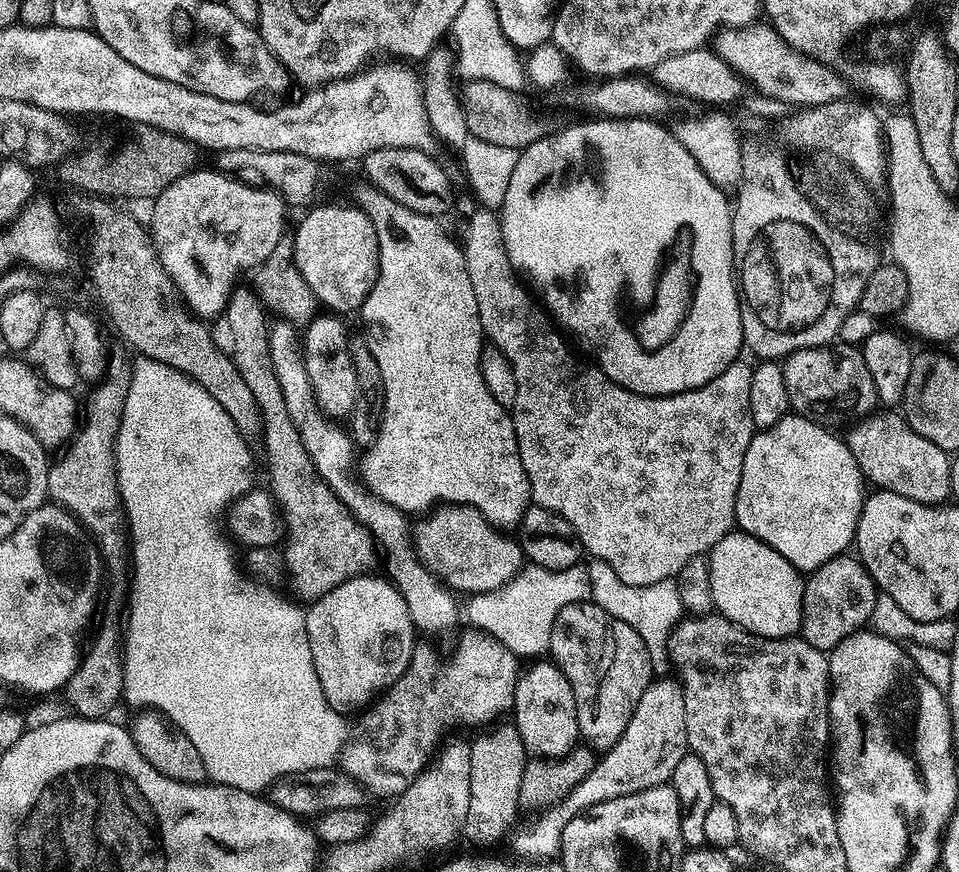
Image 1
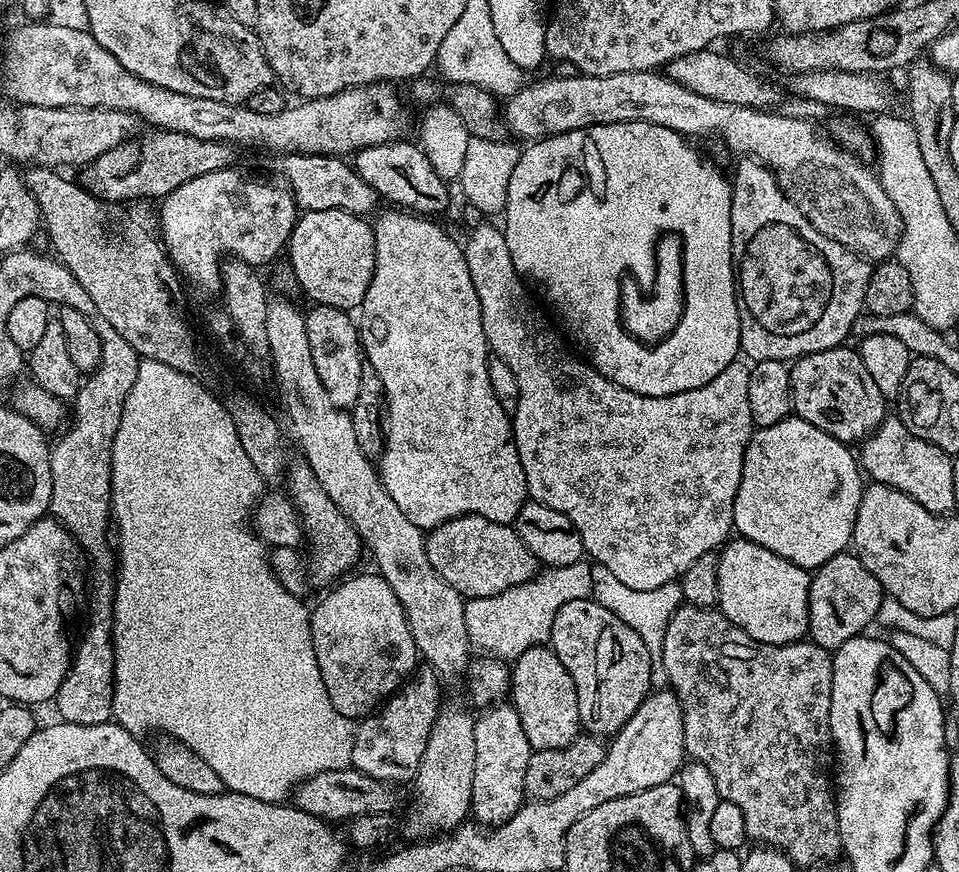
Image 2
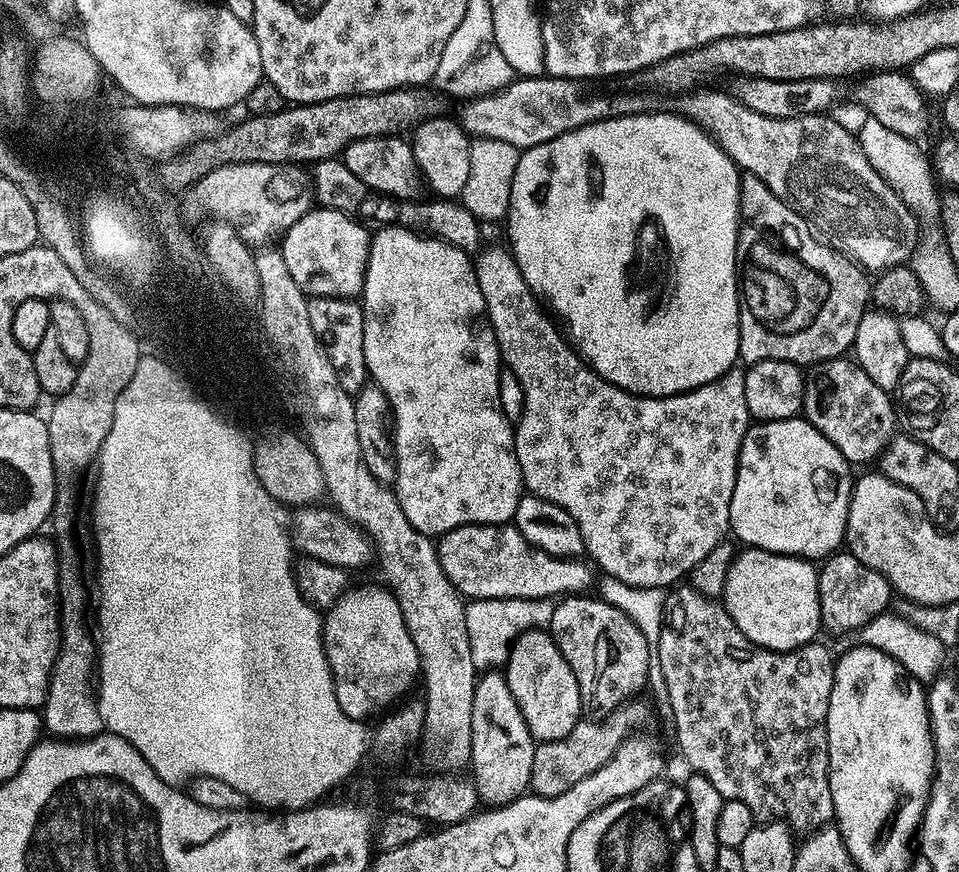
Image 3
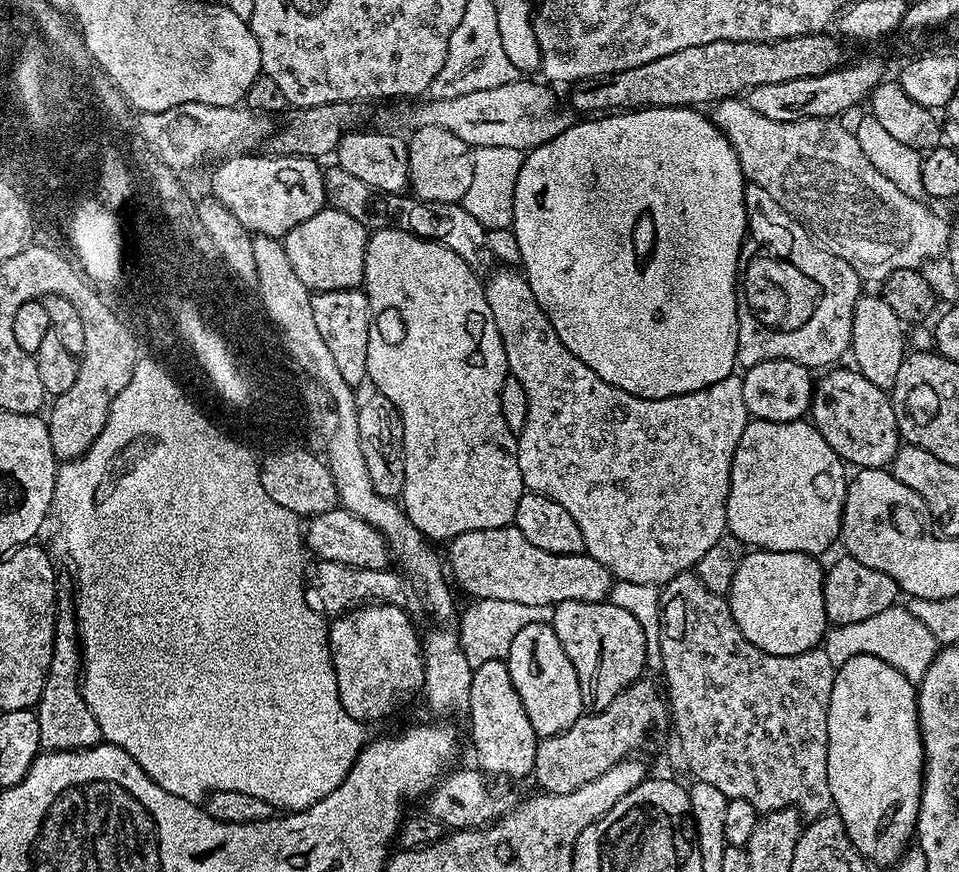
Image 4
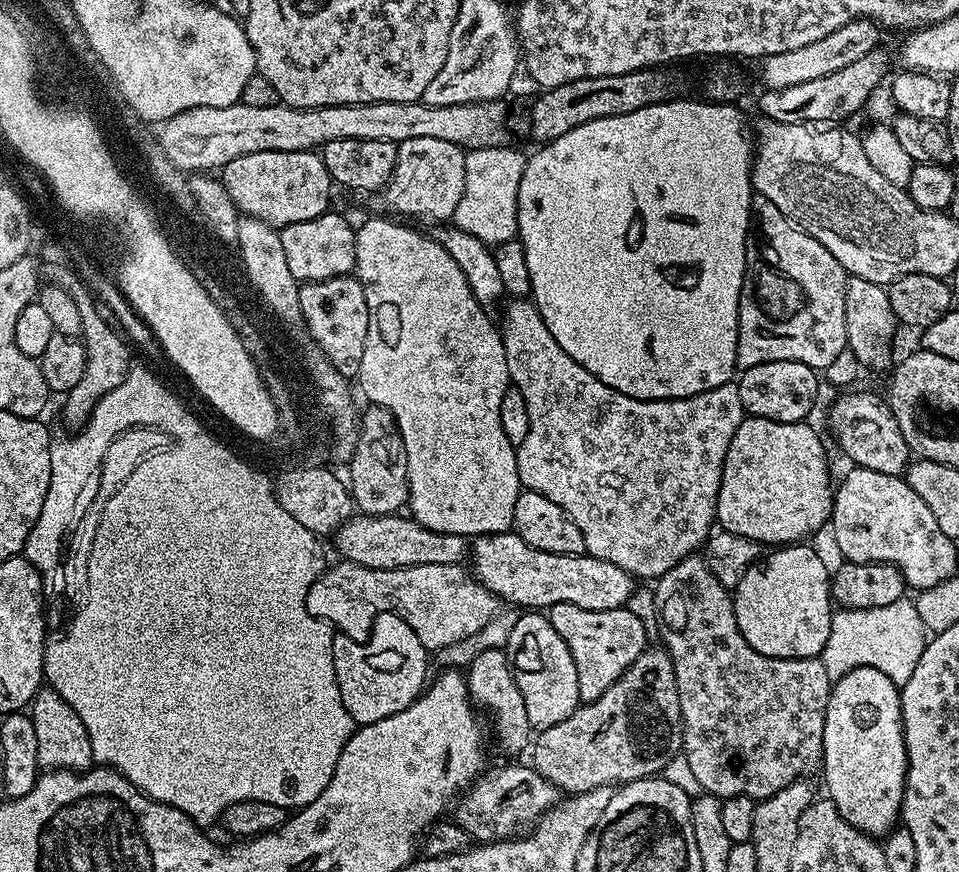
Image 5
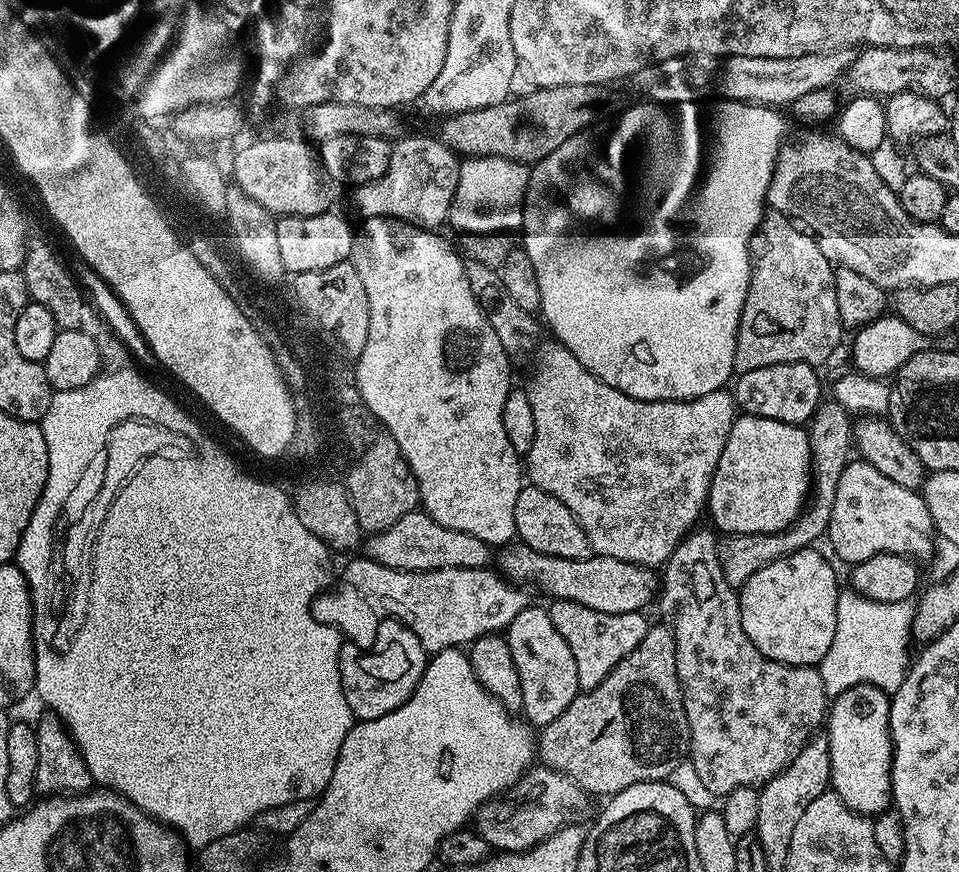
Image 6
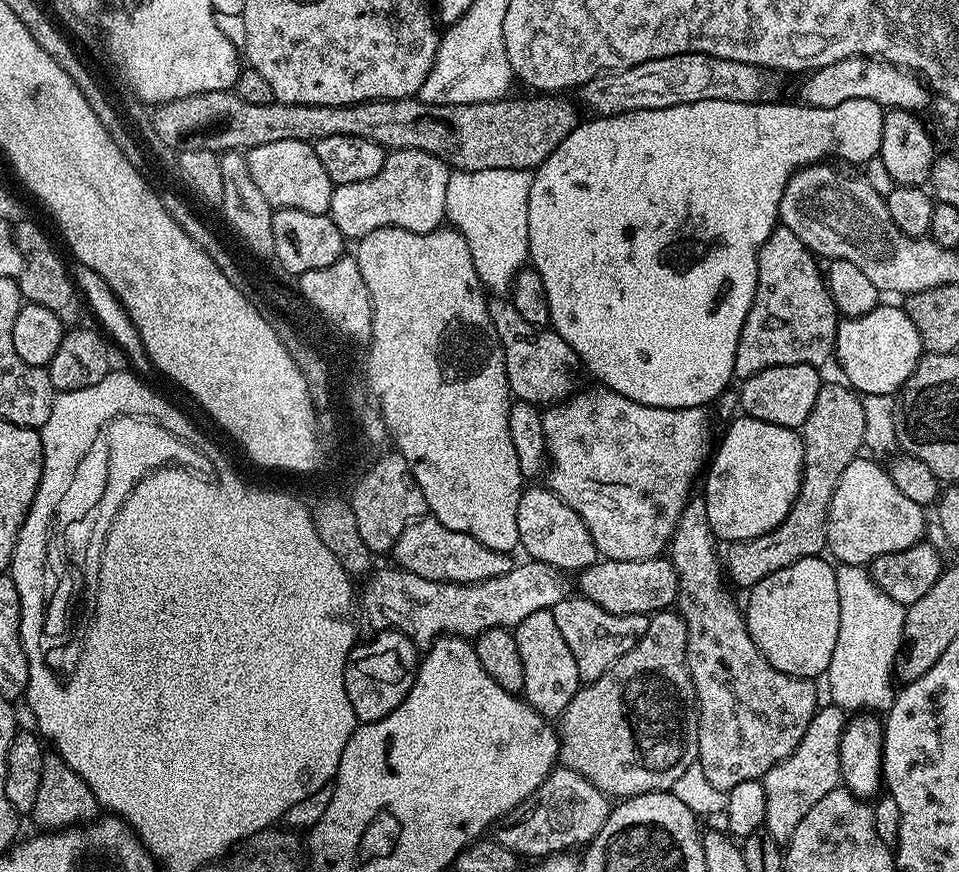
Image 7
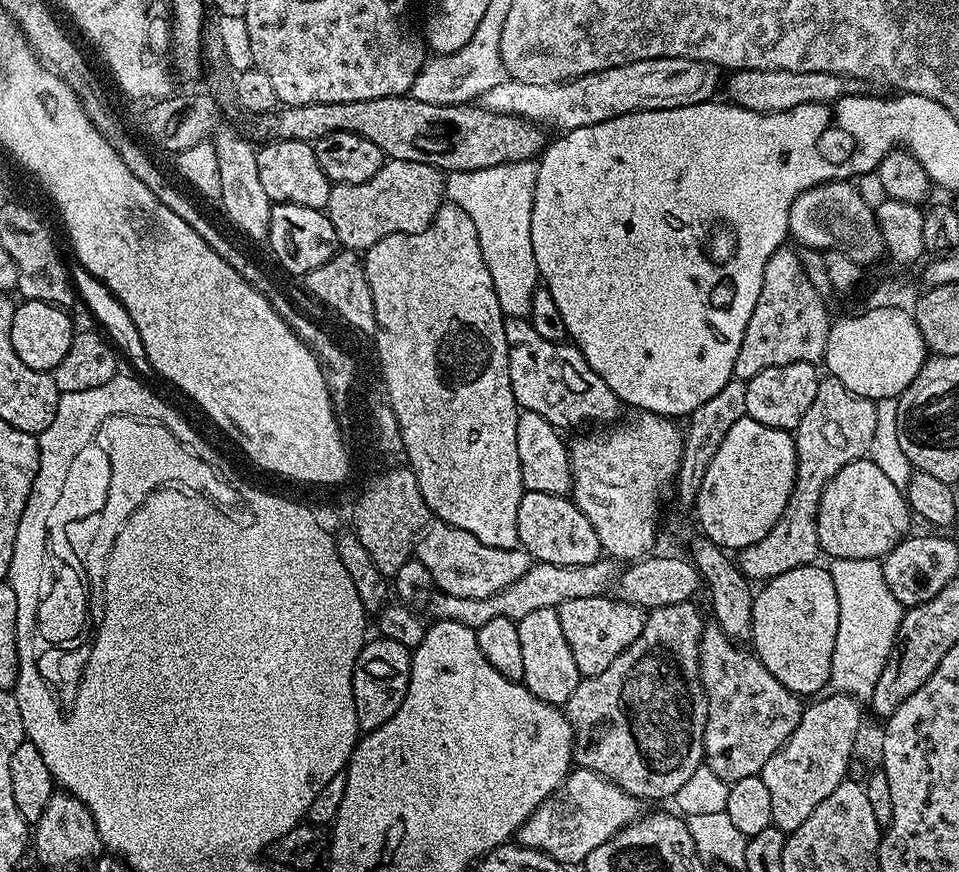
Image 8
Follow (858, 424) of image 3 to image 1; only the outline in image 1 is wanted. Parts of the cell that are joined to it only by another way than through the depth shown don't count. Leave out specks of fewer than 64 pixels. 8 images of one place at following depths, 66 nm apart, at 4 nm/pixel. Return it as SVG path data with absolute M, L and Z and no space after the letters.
M842 344L838 348L838 353L828 346L803 348L783 359L781 368L793 413L808 419L827 420L834 414L853 411L854 415L862 416L875 409L876 391L863 351L855 345Z

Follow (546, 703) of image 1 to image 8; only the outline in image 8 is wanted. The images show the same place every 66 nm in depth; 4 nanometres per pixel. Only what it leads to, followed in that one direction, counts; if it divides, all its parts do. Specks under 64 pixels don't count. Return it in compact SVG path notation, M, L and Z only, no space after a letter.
M555 608L534 610L518 622L518 643L522 645L523 685L534 698L547 704L567 705L570 694L581 682L578 666L574 666L574 654L570 654L570 642L562 634L562 622L558 622Z

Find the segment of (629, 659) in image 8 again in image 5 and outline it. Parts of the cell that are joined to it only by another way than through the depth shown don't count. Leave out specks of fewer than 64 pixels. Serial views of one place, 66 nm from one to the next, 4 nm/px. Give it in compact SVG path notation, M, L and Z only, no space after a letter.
M645 647L643 654L624 671L618 682L614 682L614 686L610 686L610 690L606 690L606 694L602 694L602 698L581 703L574 714L566 718L566 722L539 729L538 735L531 741L531 767L555 788L560 789L561 793L575 794L594 790L598 786L616 786L628 784L632 780L647 780L660 774L666 764L682 752L684 723L678 702L674 666L667 648L652 647Z

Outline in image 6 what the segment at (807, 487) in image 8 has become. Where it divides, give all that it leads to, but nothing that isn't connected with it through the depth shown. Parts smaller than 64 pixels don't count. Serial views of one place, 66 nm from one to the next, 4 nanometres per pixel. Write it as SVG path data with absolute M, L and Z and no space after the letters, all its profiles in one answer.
M835 402L821 403L806 428L810 442L810 454L812 455L812 483L810 485L810 499L807 501L804 511L800 513L800 517L781 532L767 532L766 534L738 534L734 532L719 537L716 546L718 566L722 566L722 578L726 578L726 582L730 582L732 588L739 590L750 578L750 574L758 574L758 570L762 570L762 566L770 566L770 562L778 562L778 558L786 558L798 550L813 547L817 543L815 540L823 541L825 539L830 526L830 514L834 514L834 497L838 494L838 478L842 478L842 470L850 463L850 457L854 452L853 427L853 417L843 406Z

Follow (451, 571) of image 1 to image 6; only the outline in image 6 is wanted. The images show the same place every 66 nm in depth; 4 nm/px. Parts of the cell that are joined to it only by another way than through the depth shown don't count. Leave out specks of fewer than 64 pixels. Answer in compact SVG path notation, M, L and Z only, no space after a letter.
M519 542L509 543L501 547L498 552L498 564L500 560L499 575L506 580L511 580L517 586L529 586L536 580L536 584L552 600L569 600L578 602L582 606L590 606L590 610L602 610L602 614L626 614L627 612L644 612L647 604L657 599L658 576L653 569L643 568L630 562L622 562L618 558L606 558L589 554L581 560L570 558L554 558L534 550L530 546Z

